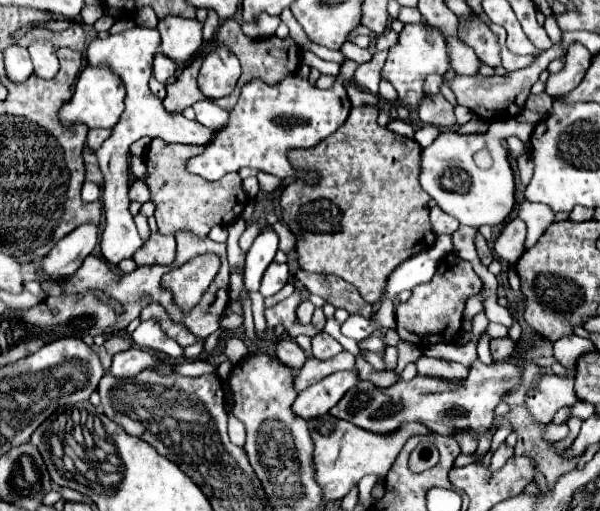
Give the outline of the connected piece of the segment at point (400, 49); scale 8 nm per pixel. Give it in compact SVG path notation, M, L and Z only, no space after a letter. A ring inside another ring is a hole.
M417 23L417 25L405 25L403 31L399 33L397 45L393 45L387 53L381 79L389 81L395 87L401 105L409 109L417 109L419 103L425 99L425 91L423 91L425 79L433 73L445 73L447 69L449 69L449 57L445 49L445 37L441 35L439 29L427 27L427 23Z

